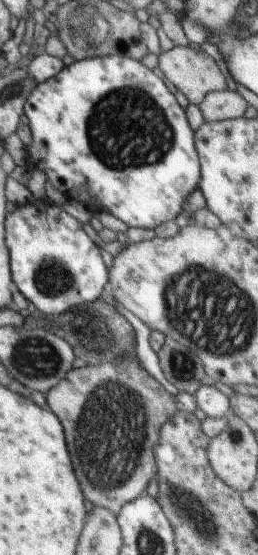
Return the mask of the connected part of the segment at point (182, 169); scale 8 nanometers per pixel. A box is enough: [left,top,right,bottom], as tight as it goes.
[26,56,200,229]

